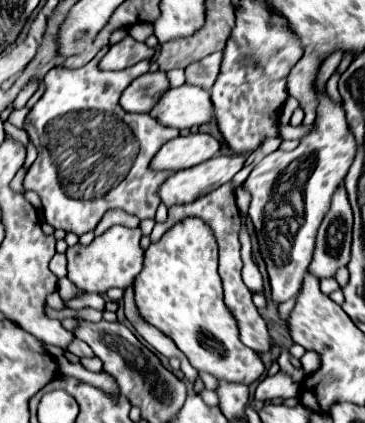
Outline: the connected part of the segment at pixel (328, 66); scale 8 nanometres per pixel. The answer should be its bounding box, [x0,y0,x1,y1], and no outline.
[316,50,342,92]

